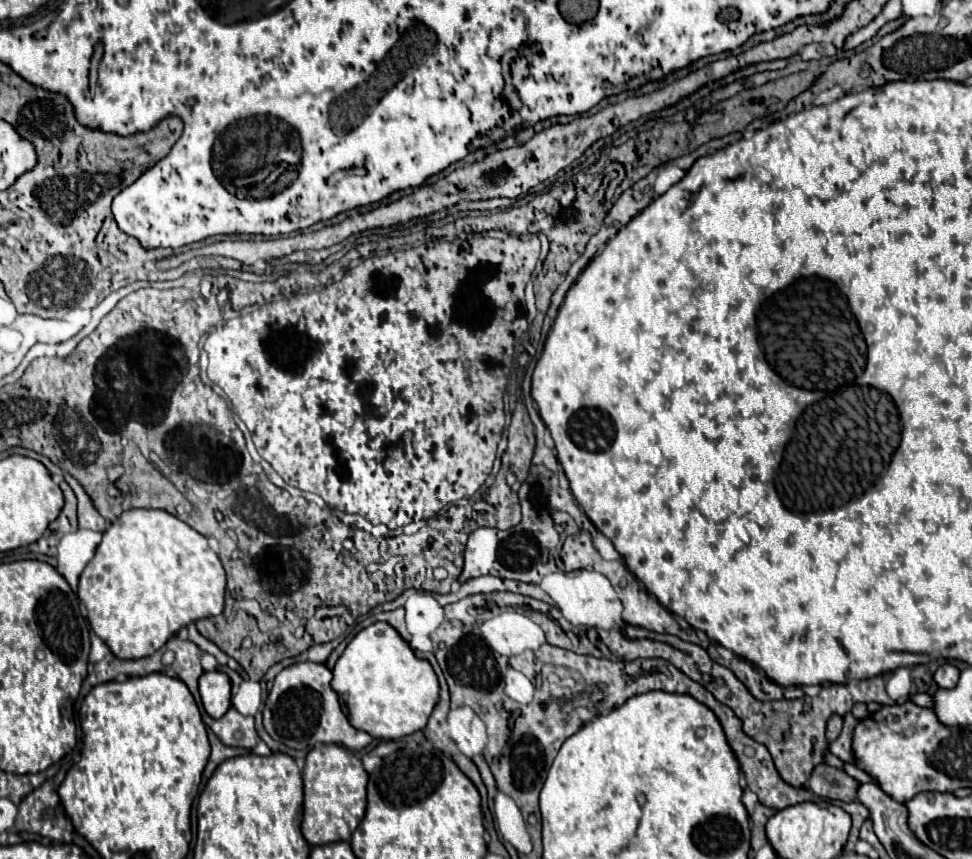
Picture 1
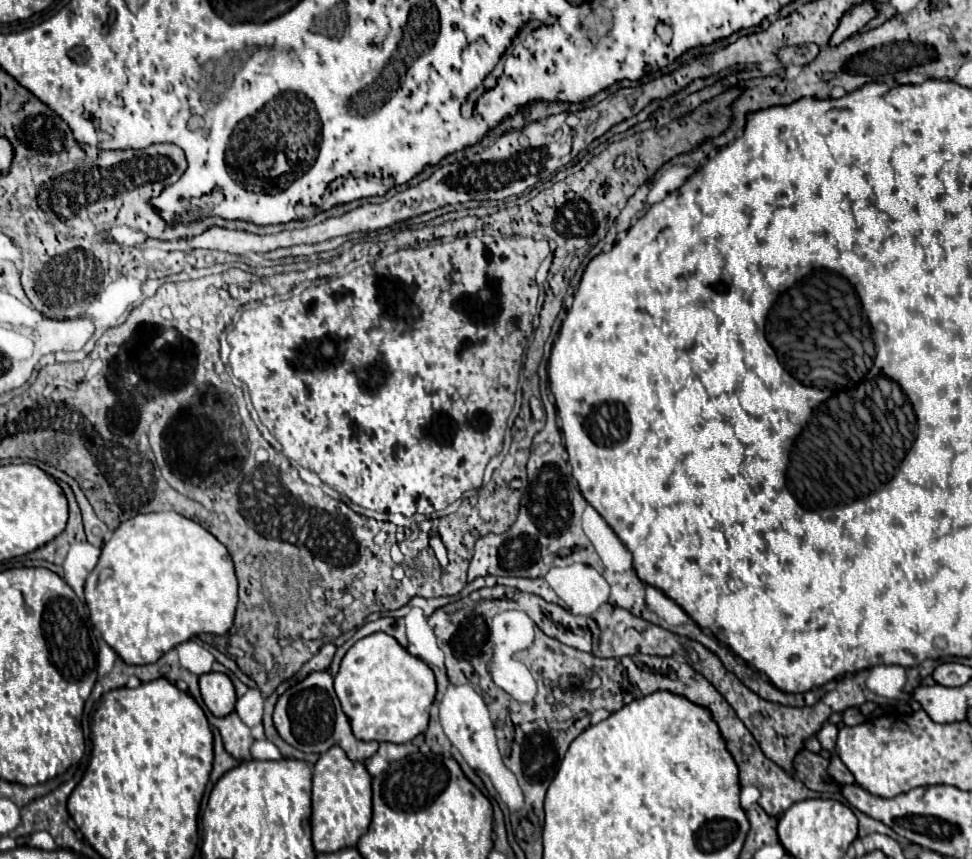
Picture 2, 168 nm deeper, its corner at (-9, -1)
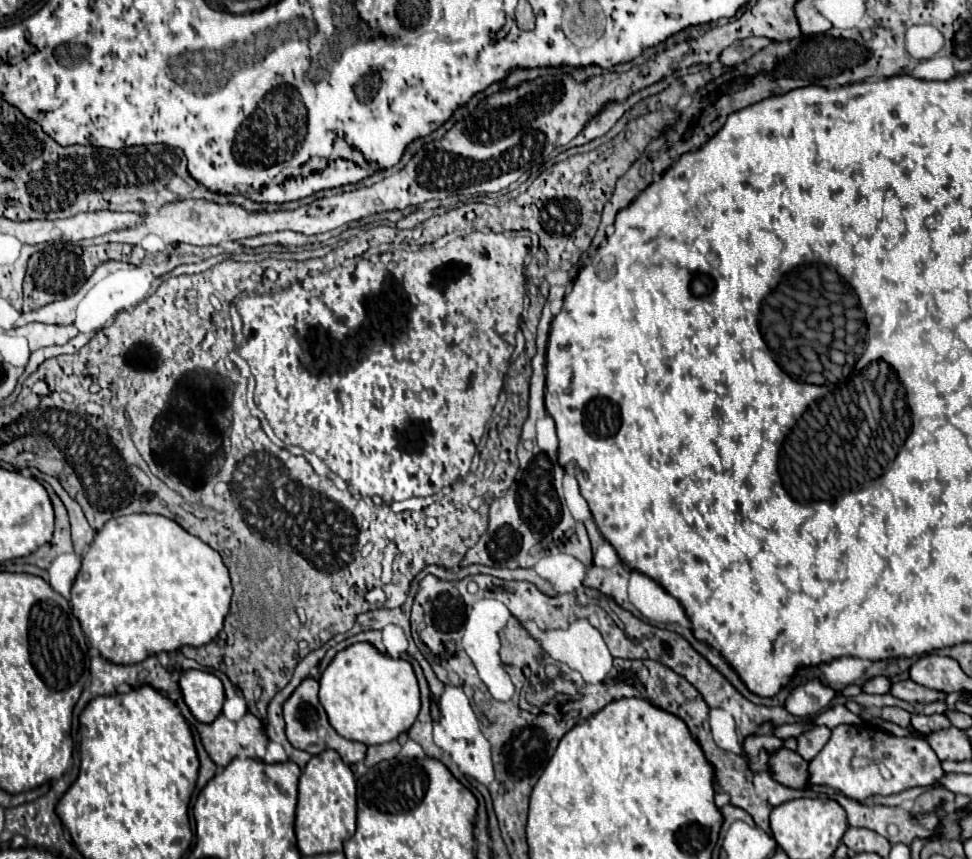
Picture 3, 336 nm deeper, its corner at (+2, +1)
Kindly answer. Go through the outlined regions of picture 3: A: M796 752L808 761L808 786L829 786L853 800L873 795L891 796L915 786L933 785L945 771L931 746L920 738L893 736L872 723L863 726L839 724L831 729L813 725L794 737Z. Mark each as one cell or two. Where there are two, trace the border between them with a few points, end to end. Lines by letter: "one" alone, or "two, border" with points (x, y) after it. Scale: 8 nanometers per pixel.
A: two, border (832, 729), (830, 737), (808, 761)

